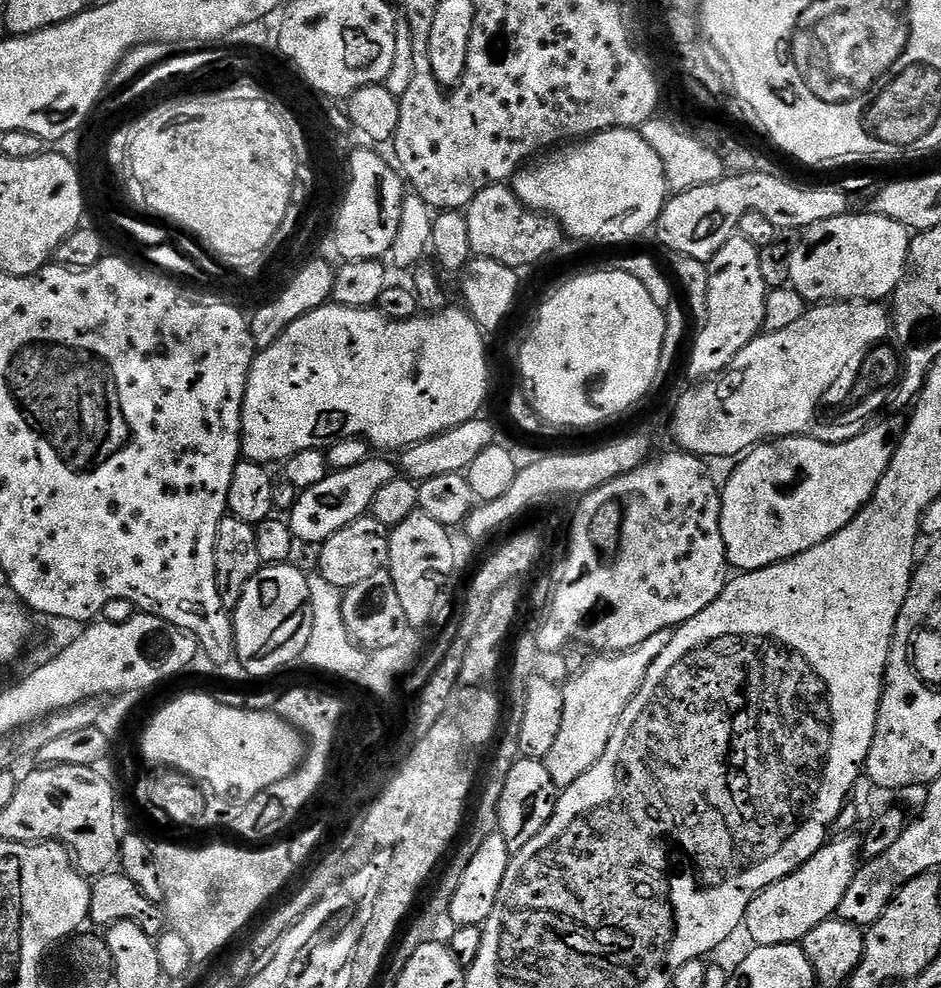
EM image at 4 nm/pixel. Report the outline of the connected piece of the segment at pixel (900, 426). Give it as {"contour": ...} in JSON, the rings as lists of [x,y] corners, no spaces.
{"contour":[[[892,416],[881,424],[874,424],[841,444],[827,444],[810,436],[782,436],[757,444],[739,461],[741,464],[722,484],[720,494],[722,542],[726,546],[729,565],[737,573],[774,566],[826,542],[826,538],[838,534],[838,530],[846,527],[867,506],[902,442],[906,420]]]}

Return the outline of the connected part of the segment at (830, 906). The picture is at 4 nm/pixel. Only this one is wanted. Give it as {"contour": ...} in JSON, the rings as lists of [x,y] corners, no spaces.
{"contour":[[[844,834],[839,838],[829,839],[828,843],[818,850],[818,854],[814,854],[814,858],[807,860],[797,872],[792,872],[786,878],[774,882],[750,902],[744,915],[743,927],[748,928],[748,936],[753,940],[751,943],[756,946],[761,944],[778,946],[803,941],[804,936],[810,934],[814,926],[818,926],[818,922],[826,922],[839,913],[842,898],[846,898],[846,890],[850,890],[850,882],[854,882],[856,870],[861,863],[862,840],[859,835]]]}

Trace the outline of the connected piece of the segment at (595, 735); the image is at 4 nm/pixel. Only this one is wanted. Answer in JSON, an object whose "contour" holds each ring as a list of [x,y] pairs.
{"contour":[[[671,631],[659,632],[629,652],[597,655],[597,660],[589,659],[572,676],[573,680],[563,685],[562,730],[558,730],[558,739],[546,761],[557,789],[563,790],[578,782],[578,778],[582,778],[582,774],[602,758],[626,706],[630,706],[638,690],[642,690],[642,682],[646,682],[646,674],[650,666],[654,666],[654,658],[670,646],[671,637]]]}

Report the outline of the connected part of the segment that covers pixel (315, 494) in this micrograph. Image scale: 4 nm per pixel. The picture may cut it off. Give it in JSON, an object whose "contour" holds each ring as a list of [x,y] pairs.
{"contour":[[[370,456],[366,462],[358,466],[350,466],[350,470],[329,471],[328,476],[318,485],[310,486],[296,497],[291,512],[287,513],[288,525],[292,527],[293,537],[304,544],[319,546],[330,538],[330,534],[338,534],[342,526],[350,526],[358,517],[365,515],[372,506],[375,494],[387,482],[397,479],[398,468],[384,459]]]}

